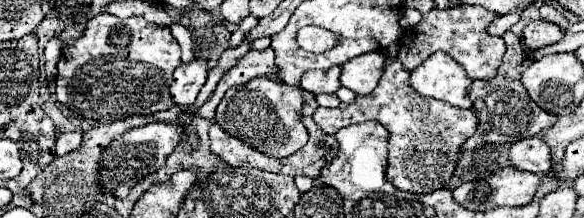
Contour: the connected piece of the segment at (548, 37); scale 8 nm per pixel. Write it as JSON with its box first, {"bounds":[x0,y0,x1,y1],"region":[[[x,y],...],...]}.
{"bounds":[523,20,563,50],"region":[[[533,20],[523,30],[523,42],[531,50],[539,50],[551,44],[557,44],[563,38],[563,32],[557,24],[545,20]]]}

